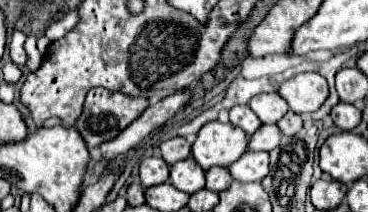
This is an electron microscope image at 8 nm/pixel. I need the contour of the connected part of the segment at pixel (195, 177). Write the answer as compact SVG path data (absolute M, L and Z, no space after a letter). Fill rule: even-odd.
M188 157L184 161L178 161L176 165L170 167L170 183L184 191L184 193L196 193L200 189L204 189L204 171L202 167L194 161L194 157Z

